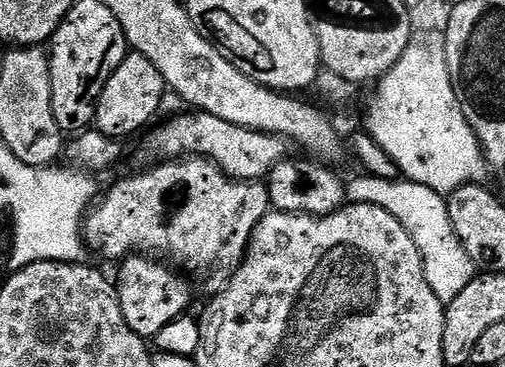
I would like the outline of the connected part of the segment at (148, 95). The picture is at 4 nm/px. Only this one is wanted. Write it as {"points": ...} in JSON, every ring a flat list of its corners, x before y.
{"points":[[129,52,101,92,94,127,114,140,127,139,155,115,164,95,166,96,165,81,152,61,139,53]]}

